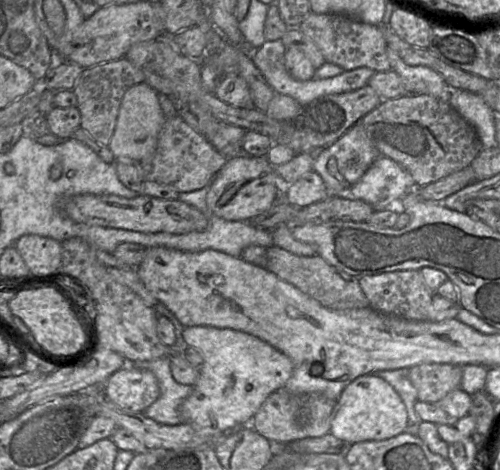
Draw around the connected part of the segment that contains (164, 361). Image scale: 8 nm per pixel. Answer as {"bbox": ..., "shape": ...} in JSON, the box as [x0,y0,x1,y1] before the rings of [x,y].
{"bbox":[128,357,193,425],"shape":[[[170,357],[128,363],[134,367],[151,371],[160,387],[159,397],[143,413],[160,424],[178,425],[182,423],[179,408],[182,402],[192,393],[193,386],[175,381],[170,368]]]}

